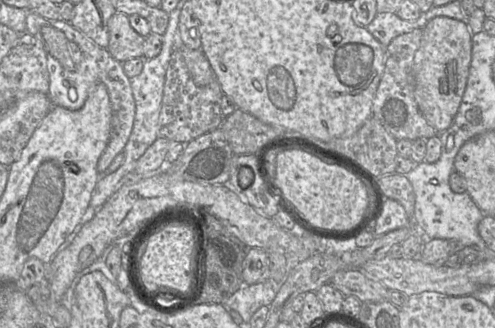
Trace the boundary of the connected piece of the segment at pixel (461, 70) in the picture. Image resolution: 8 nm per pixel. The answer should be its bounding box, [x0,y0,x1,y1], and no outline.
[414,16,472,133]

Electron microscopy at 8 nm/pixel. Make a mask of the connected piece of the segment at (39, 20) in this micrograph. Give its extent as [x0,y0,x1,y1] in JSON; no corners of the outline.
[26,12,136,176]

